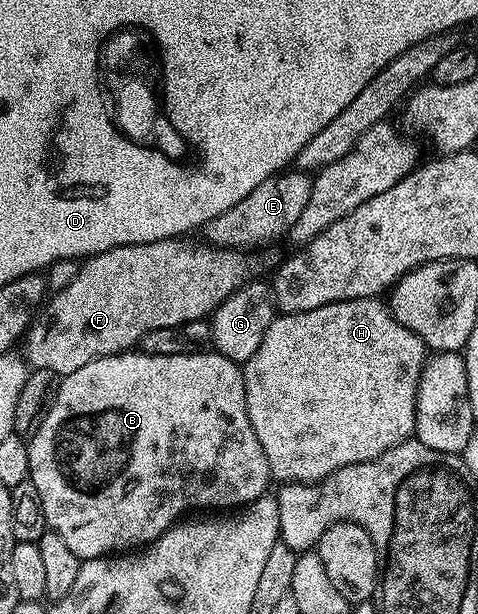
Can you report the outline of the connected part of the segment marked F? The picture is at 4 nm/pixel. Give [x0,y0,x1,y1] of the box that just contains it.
[24,238,258,376]

